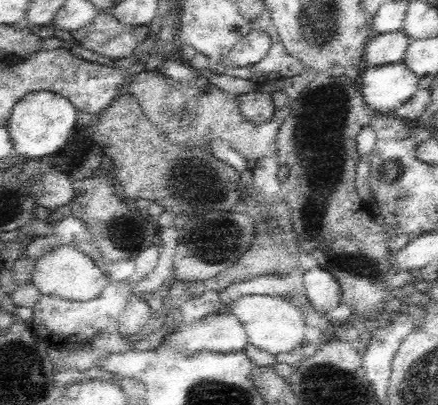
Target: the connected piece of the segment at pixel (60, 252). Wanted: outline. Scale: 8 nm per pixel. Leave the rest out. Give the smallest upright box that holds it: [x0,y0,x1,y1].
[31,244,107,301]

